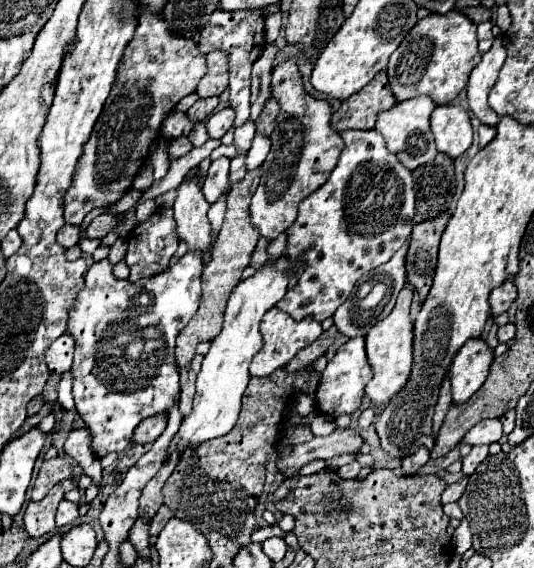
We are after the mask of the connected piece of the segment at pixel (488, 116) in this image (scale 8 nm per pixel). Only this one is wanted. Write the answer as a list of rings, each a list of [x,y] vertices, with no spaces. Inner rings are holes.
[[[496,39],[492,49],[482,55],[482,61],[472,69],[466,91],[468,91],[468,105],[470,111],[480,119],[484,125],[496,125],[498,113],[488,105],[488,93],[494,87],[498,73],[504,65],[506,49],[502,47],[502,41]]]

